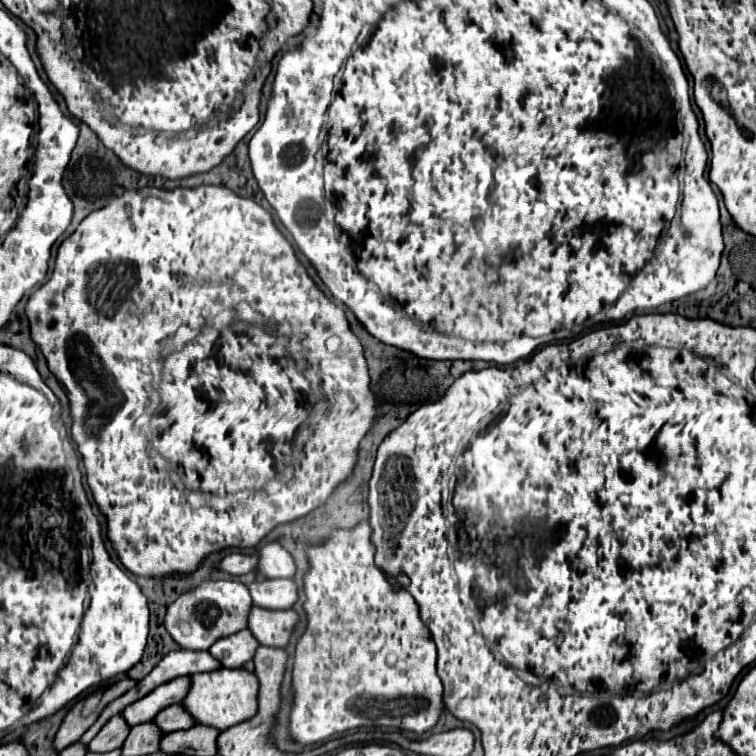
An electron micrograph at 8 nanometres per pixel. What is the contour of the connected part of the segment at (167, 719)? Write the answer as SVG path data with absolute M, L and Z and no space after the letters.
M170 705L166 709L162 709L156 717L154 723L158 725L158 729L162 733L172 733L172 731L180 731L180 729L188 729L194 725L192 717L188 717L188 713L184 713L182 705Z

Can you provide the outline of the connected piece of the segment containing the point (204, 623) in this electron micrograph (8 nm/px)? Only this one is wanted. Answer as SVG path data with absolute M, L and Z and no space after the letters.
M202 581L200 585L182 593L172 605L168 605L164 627L180 647L202 651L208 649L216 639L244 629L250 607L250 593L240 581Z

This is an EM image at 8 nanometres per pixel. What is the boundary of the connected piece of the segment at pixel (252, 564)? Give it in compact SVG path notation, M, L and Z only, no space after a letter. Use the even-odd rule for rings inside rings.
M230 553L226 555L220 563L218 563L218 569L220 571L226 571L230 575L246 575L248 571L256 569L258 561L256 561L256 555L242 555L242 553Z

